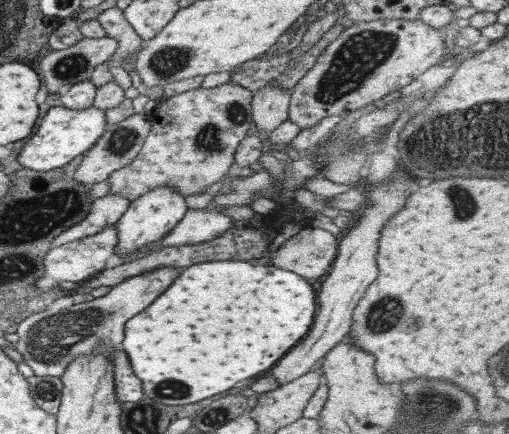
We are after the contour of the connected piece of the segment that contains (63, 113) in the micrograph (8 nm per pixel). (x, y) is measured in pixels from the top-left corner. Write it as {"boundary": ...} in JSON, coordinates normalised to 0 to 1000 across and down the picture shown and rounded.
{"boundary":[[[183,242],[155,256],[124,244],[98,247],[81,270],[73,302],[33,350],[33,376],[45,389],[65,389],[65,394],[100,394],[100,399],[114,394],[143,362],[175,346],[202,309],[208,290],[206,260],[198,251],[187,251]]]}

